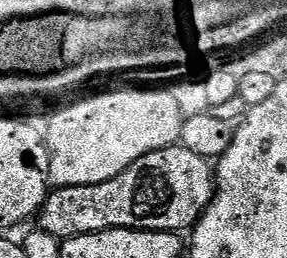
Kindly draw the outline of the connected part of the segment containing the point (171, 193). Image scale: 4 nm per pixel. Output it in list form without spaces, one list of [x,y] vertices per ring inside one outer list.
[[[184,146],[143,154],[123,174],[91,186],[54,187],[39,211],[39,227],[58,240],[92,232],[136,228],[142,232],[175,232],[192,229],[213,201],[215,168],[206,157]]]

